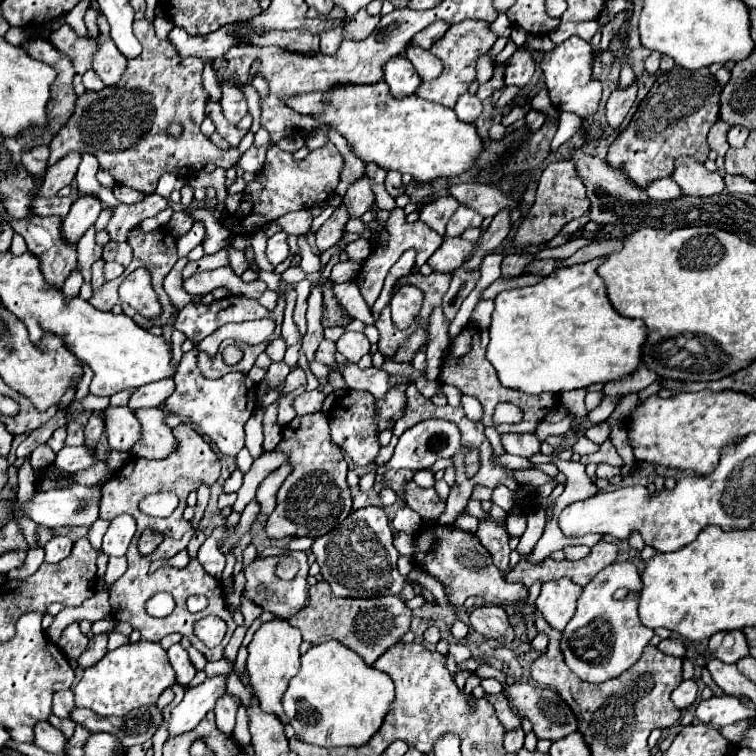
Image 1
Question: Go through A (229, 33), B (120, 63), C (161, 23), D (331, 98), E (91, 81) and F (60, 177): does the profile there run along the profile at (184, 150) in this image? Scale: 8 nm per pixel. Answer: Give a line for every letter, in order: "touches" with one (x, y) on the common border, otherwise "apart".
A: touches (183, 54)
B: touches (121, 76)
C: touches (156, 33)
D: apart
E: touches (96, 90)
F: touches (65, 157)

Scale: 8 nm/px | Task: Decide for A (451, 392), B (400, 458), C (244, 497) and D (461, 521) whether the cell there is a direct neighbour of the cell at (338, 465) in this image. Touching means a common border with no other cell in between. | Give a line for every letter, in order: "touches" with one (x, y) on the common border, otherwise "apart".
A: apart
B: apart
C: touches (283, 453)
D: apart

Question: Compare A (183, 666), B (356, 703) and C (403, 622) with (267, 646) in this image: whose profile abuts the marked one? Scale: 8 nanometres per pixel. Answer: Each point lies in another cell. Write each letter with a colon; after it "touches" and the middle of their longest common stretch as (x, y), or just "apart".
A: apart
B: touches (286, 689)
C: touches (295, 627)

